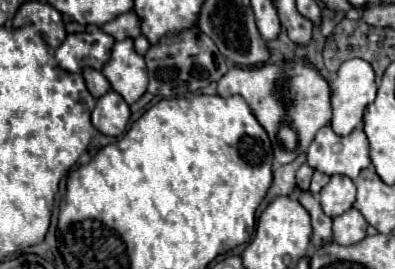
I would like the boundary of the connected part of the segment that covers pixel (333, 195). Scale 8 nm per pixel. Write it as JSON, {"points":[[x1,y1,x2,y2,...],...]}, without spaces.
{"points":[[332,175,328,185,320,191,320,205,328,217,342,215,356,201,356,187,350,177]]}

